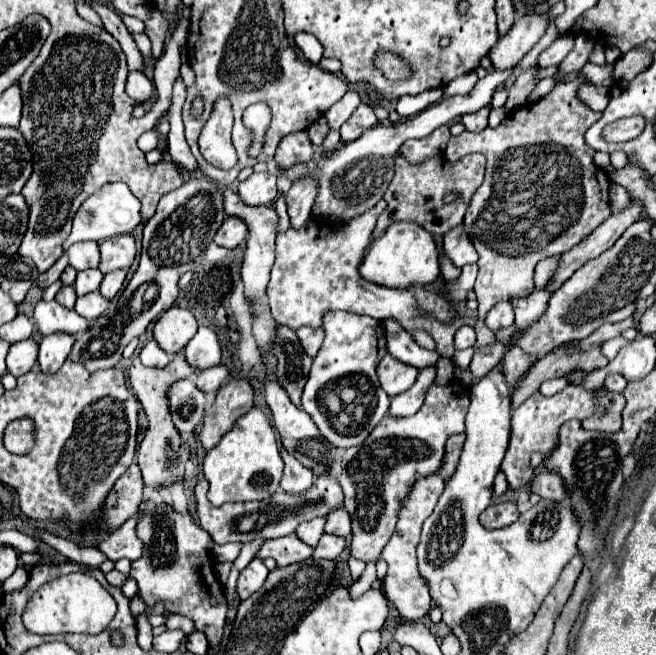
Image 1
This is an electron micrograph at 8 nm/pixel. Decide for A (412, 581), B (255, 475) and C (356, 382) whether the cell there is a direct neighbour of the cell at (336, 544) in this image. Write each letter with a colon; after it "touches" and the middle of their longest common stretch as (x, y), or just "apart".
A: apart
B: apart
C: apart

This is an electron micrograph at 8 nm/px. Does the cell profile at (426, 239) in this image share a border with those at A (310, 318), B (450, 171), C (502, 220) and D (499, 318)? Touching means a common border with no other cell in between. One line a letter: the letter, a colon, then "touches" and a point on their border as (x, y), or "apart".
A: touches (375, 283)
B: touches (405, 221)
C: apart
D: apart

